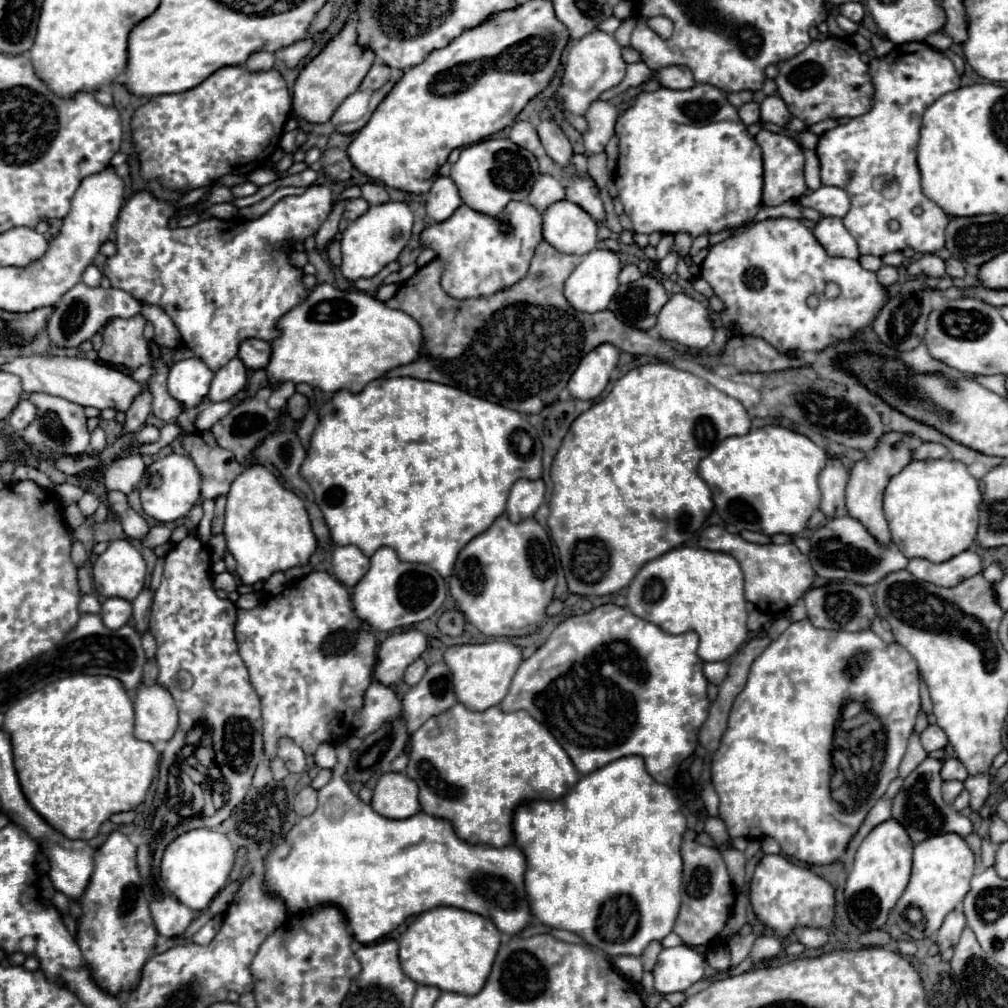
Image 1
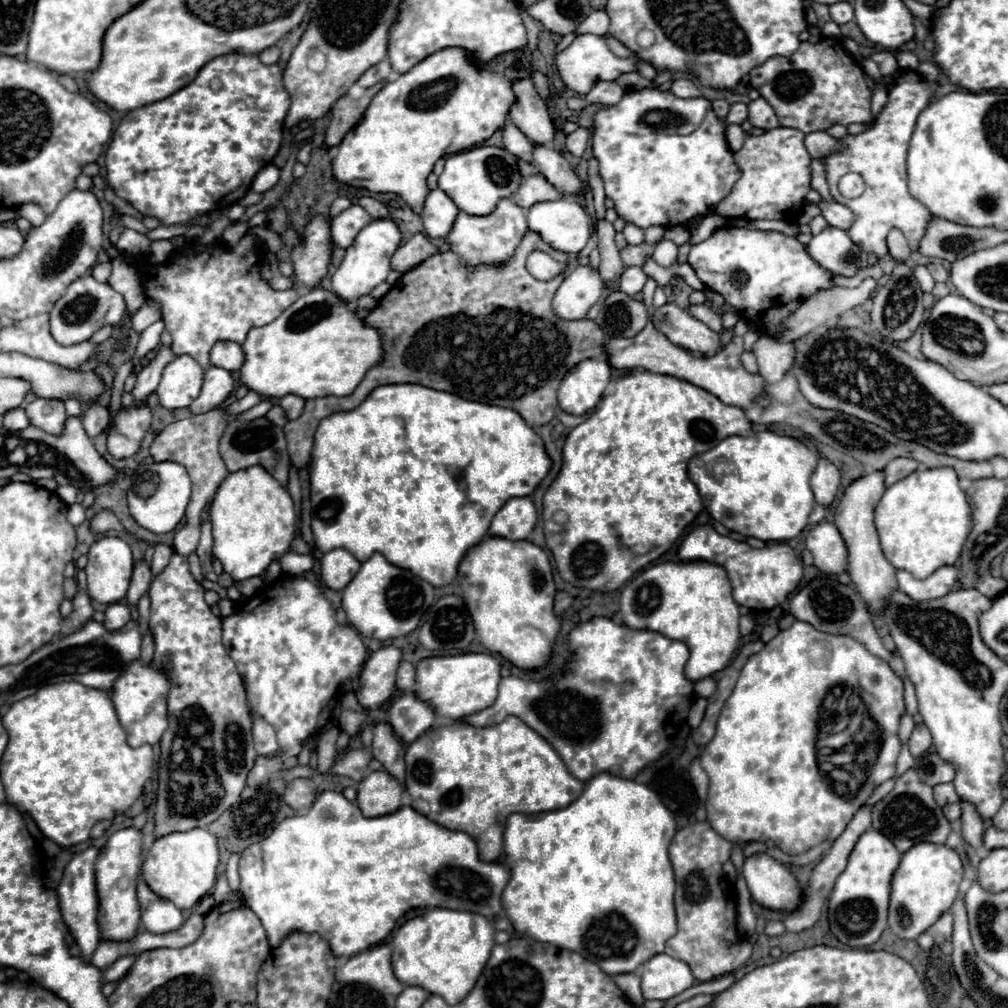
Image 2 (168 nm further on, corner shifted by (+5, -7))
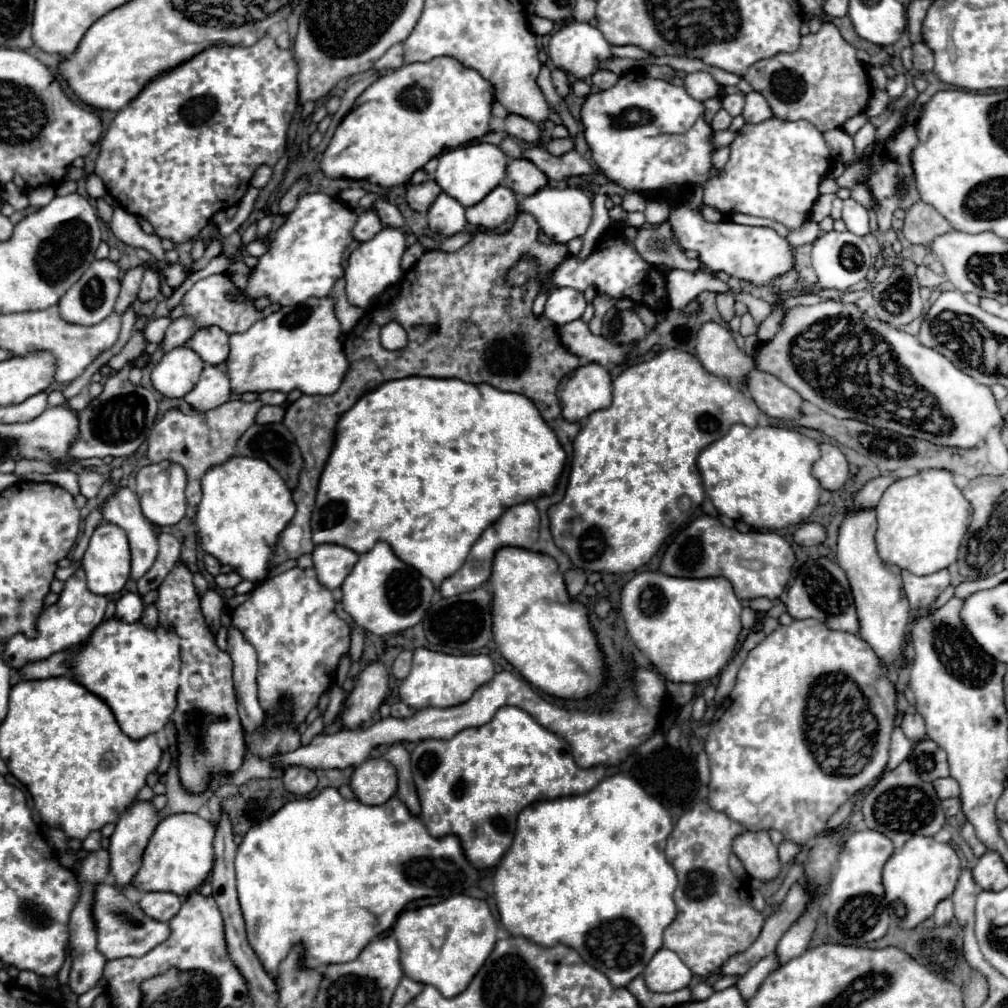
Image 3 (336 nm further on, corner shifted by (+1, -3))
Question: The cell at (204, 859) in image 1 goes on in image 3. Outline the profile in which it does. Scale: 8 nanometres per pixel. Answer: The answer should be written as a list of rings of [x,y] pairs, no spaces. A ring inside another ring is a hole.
[[[175,814],[161,820],[145,848],[143,864],[133,880],[133,886],[141,892],[173,892],[183,898],[197,892],[213,870],[213,840],[213,824],[199,818],[197,814]]]

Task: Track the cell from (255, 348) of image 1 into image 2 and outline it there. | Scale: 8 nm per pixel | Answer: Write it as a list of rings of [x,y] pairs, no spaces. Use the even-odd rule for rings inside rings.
[[[217,342],[211,348],[211,364],[217,368],[225,368],[229,372],[239,370],[243,364],[243,352],[237,342]]]

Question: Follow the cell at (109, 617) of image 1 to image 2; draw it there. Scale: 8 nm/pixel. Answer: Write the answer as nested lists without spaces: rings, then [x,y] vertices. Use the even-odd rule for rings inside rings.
[[[115,602],[115,604],[109,604],[109,606],[107,606],[103,626],[105,626],[105,628],[111,628],[111,630],[119,630],[119,628],[123,628],[129,620],[131,620],[131,608],[129,608],[129,604],[125,604],[125,602]]]

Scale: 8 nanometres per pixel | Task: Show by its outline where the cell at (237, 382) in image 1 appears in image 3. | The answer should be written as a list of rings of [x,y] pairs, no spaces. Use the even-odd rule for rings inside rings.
[[[205,366],[201,380],[185,396],[185,402],[191,404],[199,412],[207,412],[211,408],[225,404],[229,396],[231,396],[231,388],[229,388],[227,374],[219,370],[217,366]]]

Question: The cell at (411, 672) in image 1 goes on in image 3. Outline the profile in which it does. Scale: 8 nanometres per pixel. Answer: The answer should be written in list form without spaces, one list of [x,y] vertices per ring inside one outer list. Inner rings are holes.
[[[401,652],[397,658],[395,658],[395,662],[393,662],[393,666],[391,666],[391,672],[393,672],[393,676],[397,678],[397,680],[405,680],[407,678],[407,672],[411,670],[411,652]]]

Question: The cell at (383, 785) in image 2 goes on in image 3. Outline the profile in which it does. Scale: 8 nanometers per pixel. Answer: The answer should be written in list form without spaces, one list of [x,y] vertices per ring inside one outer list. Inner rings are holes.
[[[373,758],[355,768],[351,776],[355,796],[367,806],[385,804],[397,792],[397,772],[391,762]]]

